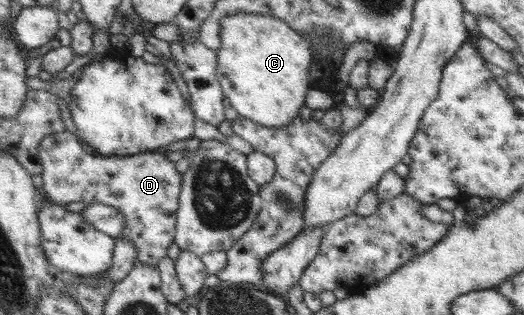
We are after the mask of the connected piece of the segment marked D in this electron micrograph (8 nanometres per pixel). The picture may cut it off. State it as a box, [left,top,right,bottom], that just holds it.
[37,130,183,266]

